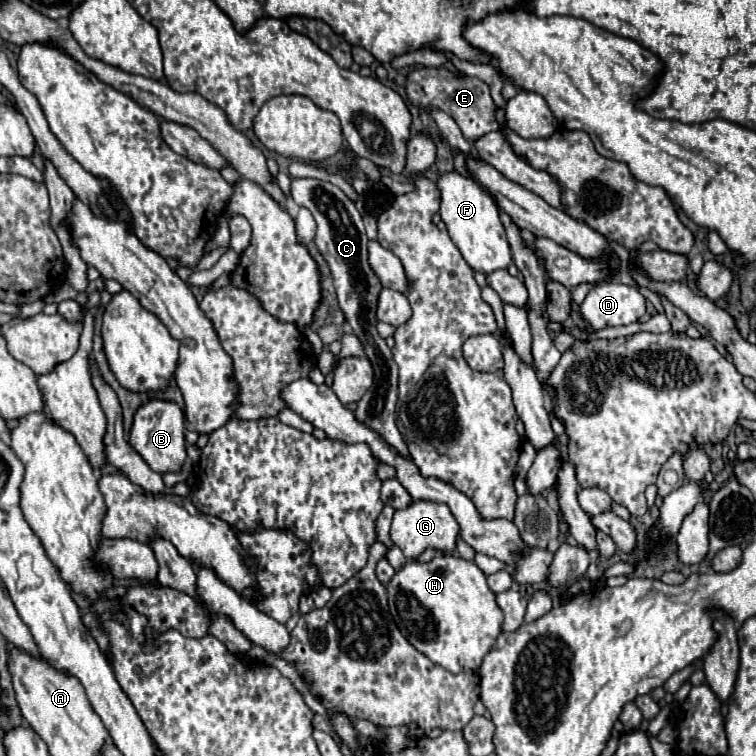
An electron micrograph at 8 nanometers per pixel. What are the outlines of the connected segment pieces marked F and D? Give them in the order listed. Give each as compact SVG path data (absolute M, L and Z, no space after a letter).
M455 169L441 173L437 179L437 187L441 191L439 215L447 225L447 233L459 247L463 259L475 271L481 271L485 275L497 269L507 269L511 263L511 249L505 237L505 227L499 219L499 207L491 199L491 195L483 191L483 187L473 177L465 177Z
M619 281L595 285L579 307L581 319L593 329L635 323L645 313L645 297Z

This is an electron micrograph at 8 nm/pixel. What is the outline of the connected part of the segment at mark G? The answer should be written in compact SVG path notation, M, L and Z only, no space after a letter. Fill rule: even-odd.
M419 499L419 501L413 501L409 507L395 511L393 515L391 541L403 551L407 559L419 557L427 547L435 547L437 551L443 551L443 553L453 553L457 537L459 537L459 525L455 523L455 517L451 515L445 503Z

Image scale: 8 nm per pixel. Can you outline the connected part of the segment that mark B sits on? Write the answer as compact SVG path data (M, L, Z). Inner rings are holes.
M149 399L143 403L133 417L133 427L129 433L129 445L147 461L147 465L157 473L179 471L187 453L185 453L185 423L183 411L175 401Z

